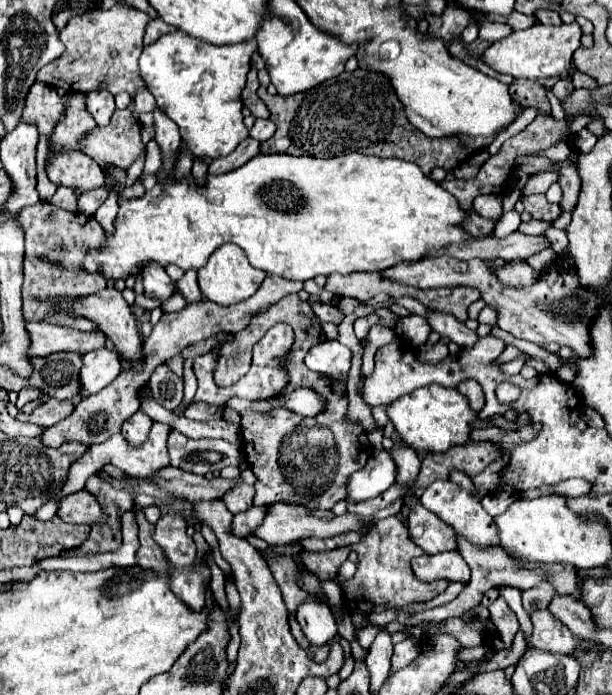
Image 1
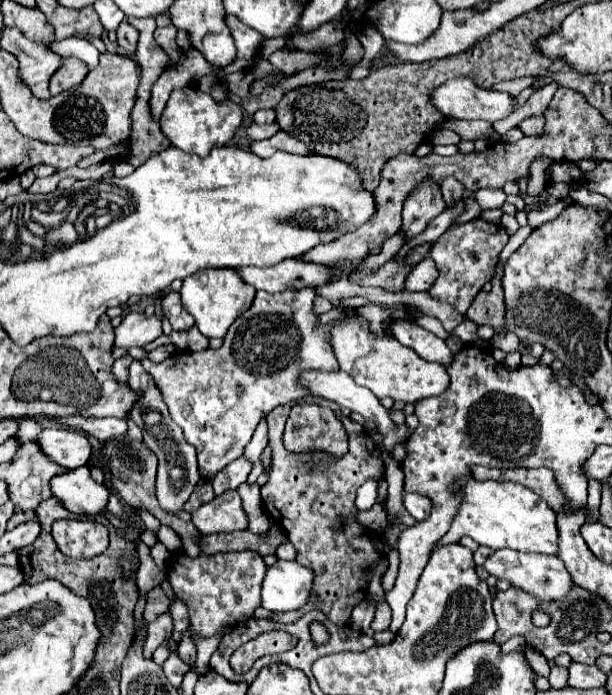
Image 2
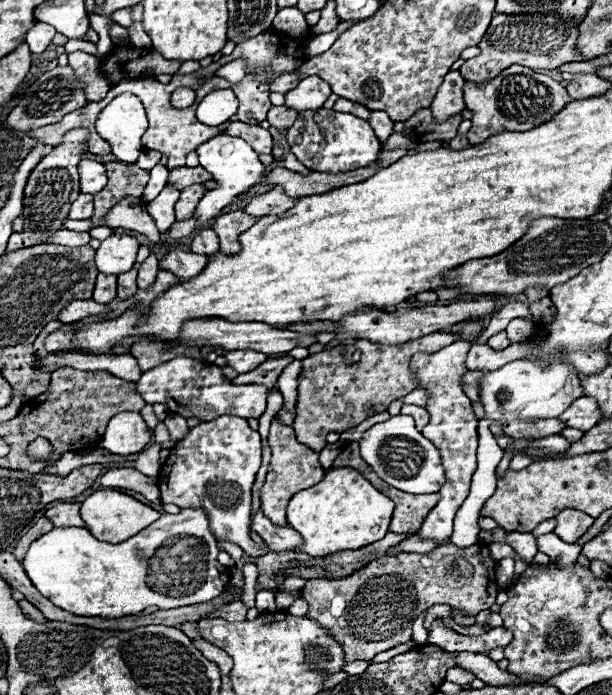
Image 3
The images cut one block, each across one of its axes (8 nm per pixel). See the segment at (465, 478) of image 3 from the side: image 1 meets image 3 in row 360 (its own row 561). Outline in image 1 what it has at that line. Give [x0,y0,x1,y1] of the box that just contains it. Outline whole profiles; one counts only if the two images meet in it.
[412,552,470,582]

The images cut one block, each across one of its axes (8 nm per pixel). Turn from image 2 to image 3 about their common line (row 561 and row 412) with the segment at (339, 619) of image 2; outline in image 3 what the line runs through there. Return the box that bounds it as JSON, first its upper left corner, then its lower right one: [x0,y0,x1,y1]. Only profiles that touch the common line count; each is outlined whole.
[292,332,460,452]

